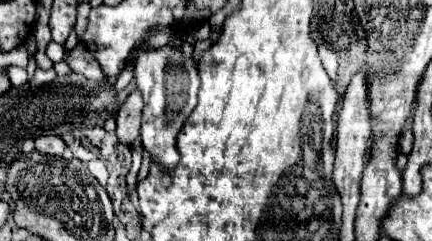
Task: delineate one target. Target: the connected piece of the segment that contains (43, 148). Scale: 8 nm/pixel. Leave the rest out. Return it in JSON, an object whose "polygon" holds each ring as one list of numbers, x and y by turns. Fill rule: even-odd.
{"polygon":[[41,135,41,137,35,139,35,151,43,153,43,155,61,157,63,151,65,151,65,143,57,135]]}

